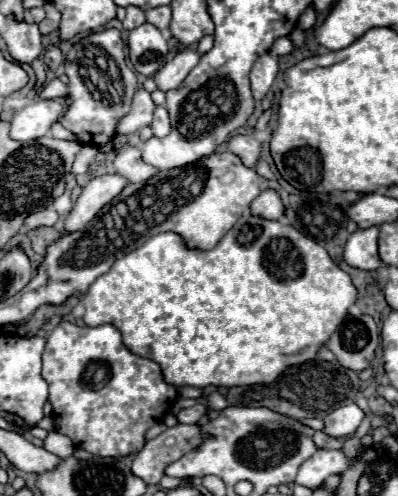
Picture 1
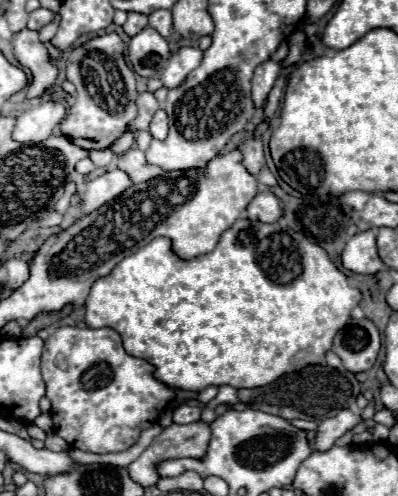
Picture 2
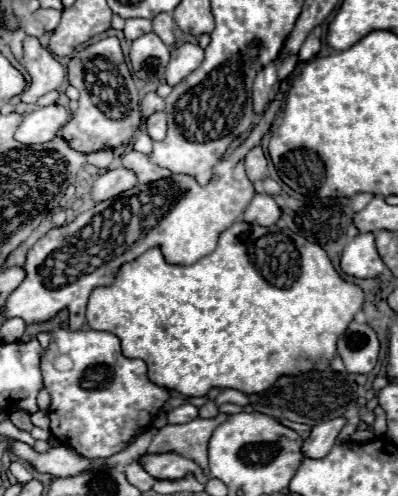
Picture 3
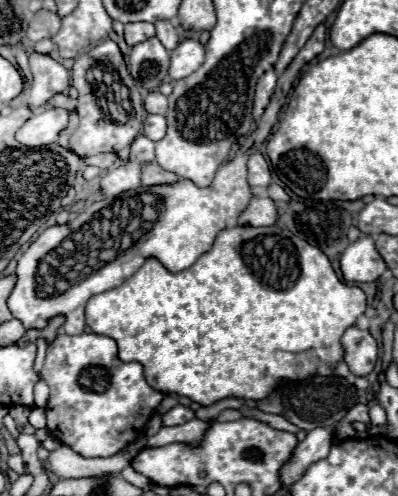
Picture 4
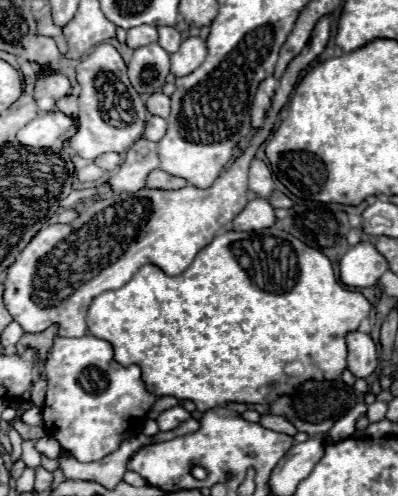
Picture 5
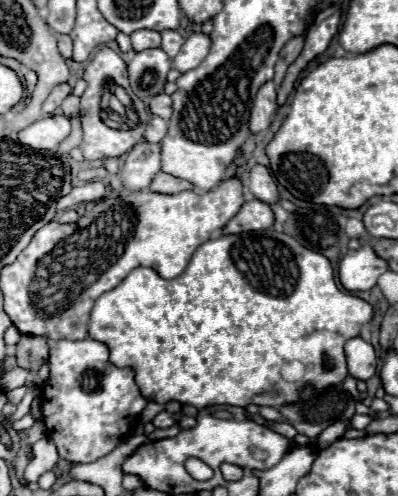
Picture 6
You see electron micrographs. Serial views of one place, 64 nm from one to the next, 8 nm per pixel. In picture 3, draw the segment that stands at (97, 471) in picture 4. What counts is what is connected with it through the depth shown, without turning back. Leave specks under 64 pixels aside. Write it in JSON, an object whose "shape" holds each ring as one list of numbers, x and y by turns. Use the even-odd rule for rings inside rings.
{"shape":[[14,442,14,452,18,458,28,462,38,472,48,472,54,478,68,478,78,476,80,472,92,470,92,460,80,456,76,450,68,448,66,444,60,444,56,448,50,448,46,454,38,454,30,446,22,442]]}

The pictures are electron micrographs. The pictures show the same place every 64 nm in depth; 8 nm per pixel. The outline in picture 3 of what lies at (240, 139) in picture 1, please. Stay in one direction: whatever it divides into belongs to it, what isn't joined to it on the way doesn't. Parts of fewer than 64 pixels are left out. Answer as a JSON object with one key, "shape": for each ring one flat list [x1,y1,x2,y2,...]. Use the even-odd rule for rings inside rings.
{"shape":[[260,146,252,148,244,160,246,164,246,174,252,182,262,182,264,178,268,178,268,168,266,168,266,158]]}

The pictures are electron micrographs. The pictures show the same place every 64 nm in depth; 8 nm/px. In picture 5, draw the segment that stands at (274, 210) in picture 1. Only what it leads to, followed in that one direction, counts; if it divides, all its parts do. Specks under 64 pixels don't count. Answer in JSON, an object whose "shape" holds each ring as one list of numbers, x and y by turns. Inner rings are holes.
{"shape":[[254,198,246,204,246,208,232,220,232,230,260,230,270,228,276,222,274,208,264,198]]}

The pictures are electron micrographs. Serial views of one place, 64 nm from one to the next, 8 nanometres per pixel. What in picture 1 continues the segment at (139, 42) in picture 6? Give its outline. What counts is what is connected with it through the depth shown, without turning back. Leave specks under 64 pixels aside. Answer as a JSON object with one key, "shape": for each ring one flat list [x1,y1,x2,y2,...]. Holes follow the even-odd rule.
{"shape":[[128,6,126,8,126,18,124,18,124,28,126,30,132,30,132,28,138,28,140,24,144,24,146,22,146,16,144,16,144,12,140,10,140,8,136,8,136,6]]}

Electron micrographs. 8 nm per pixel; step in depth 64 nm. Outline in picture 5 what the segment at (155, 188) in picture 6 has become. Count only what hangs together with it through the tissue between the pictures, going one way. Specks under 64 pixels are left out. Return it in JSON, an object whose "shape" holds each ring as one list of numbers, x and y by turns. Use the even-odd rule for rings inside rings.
{"shape":[[152,170,146,182,146,188,164,188,164,190,176,190,176,188,184,188,188,186,188,182,184,178,172,176,164,170]]}

